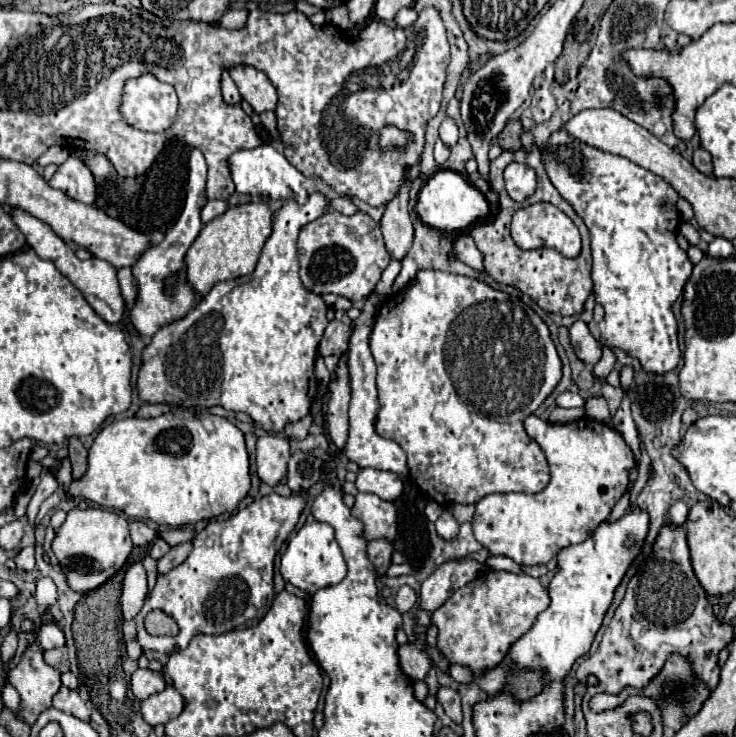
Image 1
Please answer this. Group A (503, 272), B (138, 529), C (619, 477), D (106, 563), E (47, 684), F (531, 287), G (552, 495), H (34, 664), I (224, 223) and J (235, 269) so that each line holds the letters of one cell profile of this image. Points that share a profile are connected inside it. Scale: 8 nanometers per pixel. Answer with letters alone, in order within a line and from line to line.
A F
B
C G
D
E H
I J

